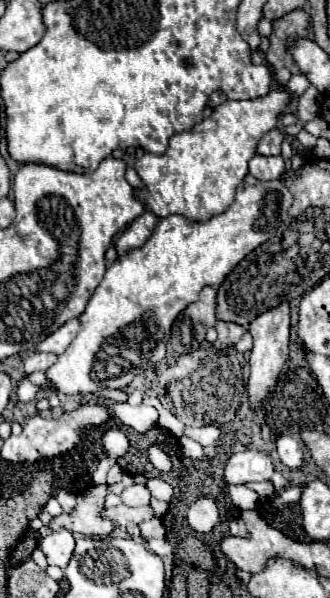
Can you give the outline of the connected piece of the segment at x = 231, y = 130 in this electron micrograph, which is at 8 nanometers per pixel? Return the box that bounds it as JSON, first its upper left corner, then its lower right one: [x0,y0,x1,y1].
[134,88,292,220]

